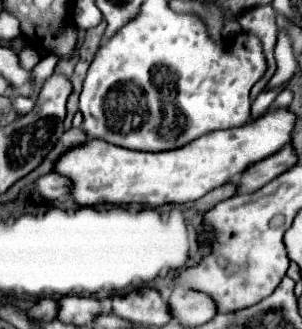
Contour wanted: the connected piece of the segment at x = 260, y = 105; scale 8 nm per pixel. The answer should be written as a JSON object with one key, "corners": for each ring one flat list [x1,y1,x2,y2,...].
{"corners":[[274,89,274,91,270,91,270,93,260,93,260,95,256,97,256,101,252,103,250,119,258,119,258,117,262,117,262,115,270,109,270,105,272,105,274,97,278,95,278,91,280,91,280,89]]}

